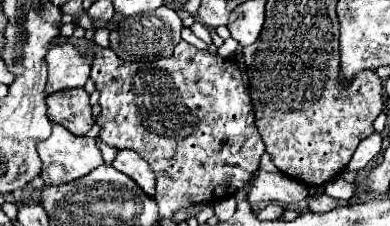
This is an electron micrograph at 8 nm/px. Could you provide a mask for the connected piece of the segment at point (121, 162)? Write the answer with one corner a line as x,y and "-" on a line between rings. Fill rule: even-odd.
119,150
117,158
113,162
113,168
123,172
123,174
127,174
131,180
135,180
139,184
139,188
147,196
155,196
153,170
149,168
149,164
145,164
145,160
141,156
137,156
137,152
133,152
133,150

